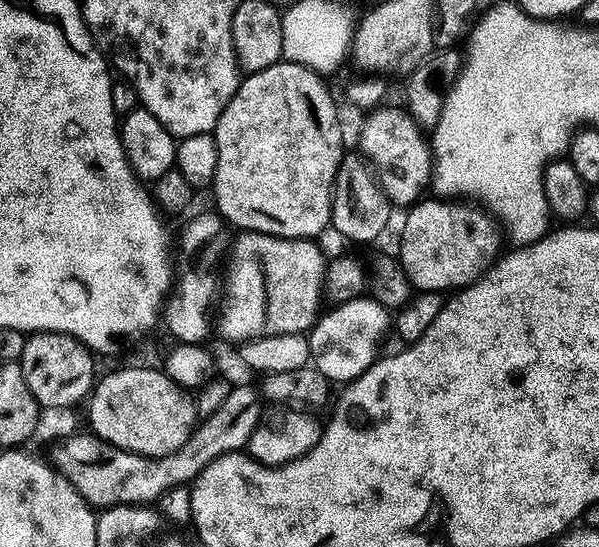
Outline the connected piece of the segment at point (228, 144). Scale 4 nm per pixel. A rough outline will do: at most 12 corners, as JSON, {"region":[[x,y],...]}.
{"region":[[250,73],[212,135],[216,212],[317,239],[347,146],[322,74]]}

